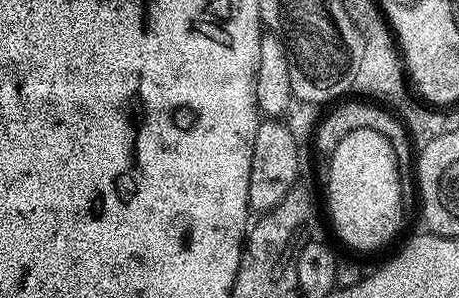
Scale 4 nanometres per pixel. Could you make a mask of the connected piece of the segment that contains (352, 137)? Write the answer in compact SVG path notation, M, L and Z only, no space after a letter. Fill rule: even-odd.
M362 129L349 131L335 150L329 154L331 166L327 169L327 209L331 212L331 225L335 233L351 249L379 249L395 237L403 221L405 206L401 199L399 164L393 155L393 147L385 135L377 131Z

